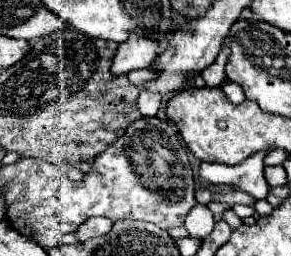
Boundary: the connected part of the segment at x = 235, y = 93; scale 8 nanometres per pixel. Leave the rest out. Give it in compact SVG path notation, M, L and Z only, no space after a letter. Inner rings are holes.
M225 82L225 84L221 86L221 90L225 92L227 100L229 100L229 102L233 102L233 104L241 104L241 102L245 100L241 86L237 86L237 84L233 84L233 82Z

